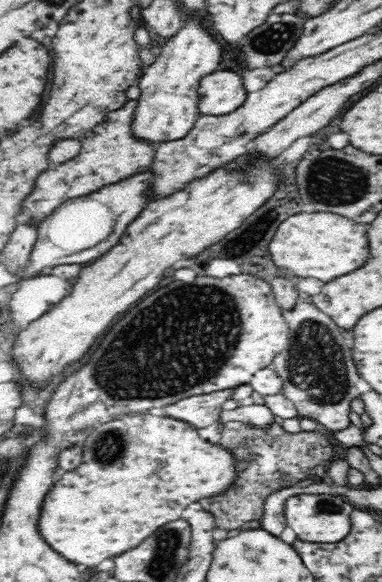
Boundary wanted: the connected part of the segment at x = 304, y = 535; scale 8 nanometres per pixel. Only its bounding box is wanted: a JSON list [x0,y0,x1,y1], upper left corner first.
[284,493,353,543]

